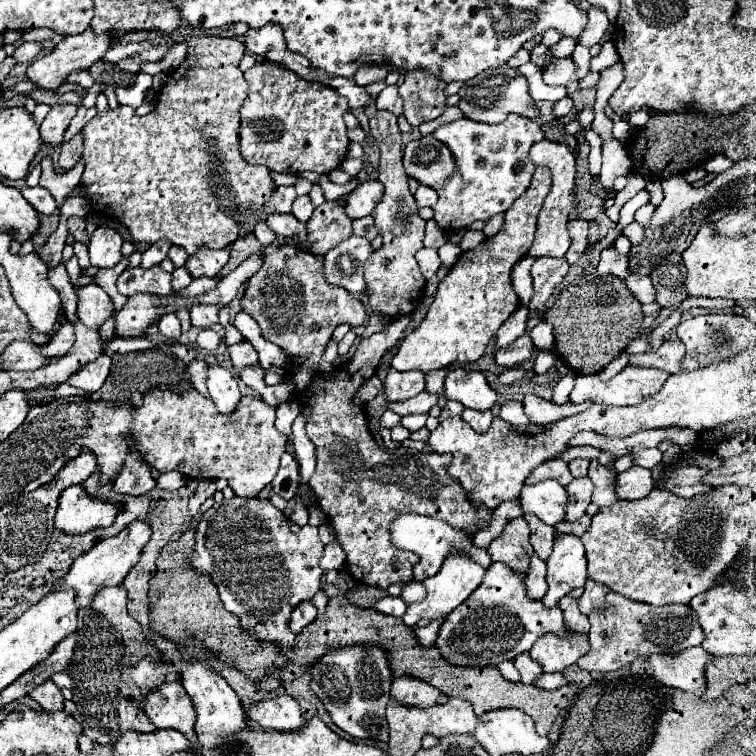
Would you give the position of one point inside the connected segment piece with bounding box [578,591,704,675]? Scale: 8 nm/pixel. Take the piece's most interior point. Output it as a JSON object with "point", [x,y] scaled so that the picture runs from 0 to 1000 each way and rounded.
{"point":[827,833]}

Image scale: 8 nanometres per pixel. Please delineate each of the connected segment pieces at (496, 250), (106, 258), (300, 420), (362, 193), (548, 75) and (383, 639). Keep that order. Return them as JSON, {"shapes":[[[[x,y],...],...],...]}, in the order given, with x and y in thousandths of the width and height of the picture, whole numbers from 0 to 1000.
{"shapes":[[[[709,221],[706,231],[704,231],[704,242],[701,247],[696,250],[693,258],[688,258],[677,274],[667,282],[667,298],[664,303],[648,313],[648,316],[640,316],[630,329],[624,332],[616,332],[606,340],[606,345],[601,348],[601,353],[595,356],[595,361],[587,366],[587,372],[579,377],[579,385],[574,390],[574,398],[561,419],[561,425],[542,440],[532,448],[529,459],[526,459],[526,467],[521,470],[519,475],[519,485],[524,491],[574,491],[574,488],[587,488],[598,480],[608,480],[608,483],[616,483],[616,480],[627,480],[632,478],[638,470],[640,470],[640,462],[643,456],[648,454],[648,448],[656,443],[659,433],[685,409],[688,398],[685,398],[685,390],[677,380],[677,353],[698,337],[698,329],[704,327],[704,319],[706,319],[706,308],[709,308],[709,290],[712,290],[712,282],[717,276],[717,269],[720,269],[720,261],[725,258],[725,250],[730,247],[730,231],[728,231],[728,224],[725,221]]],[[[130,298],[116,321],[119,348],[124,353],[151,353],[161,343],[159,327],[161,327],[159,308],[146,303],[143,298]]],[[[397,546],[386,562],[386,586],[389,586],[389,597],[397,612],[397,631],[399,639],[405,639],[418,618],[418,594],[415,589],[407,583],[407,575],[402,573],[402,552],[407,552],[405,546]]],[[[487,237],[484,242],[474,245],[458,263],[455,279],[463,290],[476,290],[484,287],[495,279],[495,271],[503,269],[503,261],[507,259],[508,247],[497,237]]],[[[754,75],[733,78],[726,87],[718,91],[717,102],[724,112],[749,112],[751,126],[759,126],[759,120],[765,118],[762,86]]],[[[439,790],[431,803],[431,811],[426,816],[421,816],[415,824],[410,824],[399,837],[392,840],[392,858],[386,861],[386,872],[373,890],[376,901],[389,901],[389,898],[399,896],[437,858],[481,853],[481,851],[500,853],[513,864],[513,880],[519,885],[521,898],[529,893],[540,893],[540,896],[563,901],[593,922],[611,922],[611,925],[622,927],[630,946],[638,946],[643,940],[653,940],[661,935],[690,938],[698,948],[704,948],[704,954],[709,956],[709,967],[714,972],[725,972],[743,933],[749,933],[749,927],[757,925],[757,919],[762,917],[762,911],[757,906],[749,906],[749,909],[741,909],[733,914],[720,914],[706,906],[675,903],[661,893],[661,888],[656,882],[614,885],[614,882],[593,880],[593,874],[587,874],[582,869],[582,861],[577,858],[577,853],[556,856],[550,843],[545,840],[545,829],[534,827],[534,832],[532,832],[529,816],[505,813],[497,806],[476,806],[476,803],[468,806],[468,800],[463,800],[463,795],[458,790],[450,790],[450,795],[447,795],[447,790]]]]}

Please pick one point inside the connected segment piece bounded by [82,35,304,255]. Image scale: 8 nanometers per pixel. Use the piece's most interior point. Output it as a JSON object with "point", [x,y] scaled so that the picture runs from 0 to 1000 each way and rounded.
{"point":[234,229]}

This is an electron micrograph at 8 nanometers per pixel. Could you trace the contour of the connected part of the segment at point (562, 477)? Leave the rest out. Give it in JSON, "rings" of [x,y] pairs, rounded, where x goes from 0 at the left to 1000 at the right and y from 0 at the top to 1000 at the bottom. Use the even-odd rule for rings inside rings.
{"rings":[[[730,607],[730,610],[720,610],[720,615],[712,615],[712,618],[698,628],[696,642],[706,642],[706,639],[720,636],[720,634],[735,634],[743,644],[749,644],[759,631],[754,628],[751,612],[738,610],[738,607]]]}

